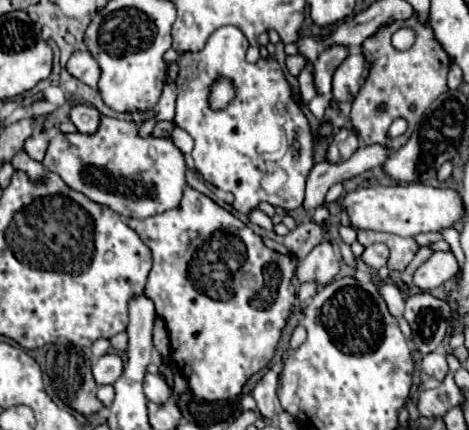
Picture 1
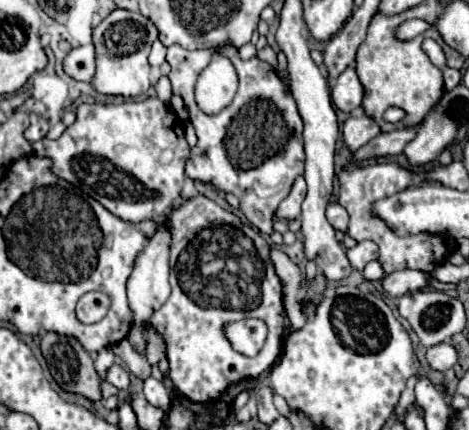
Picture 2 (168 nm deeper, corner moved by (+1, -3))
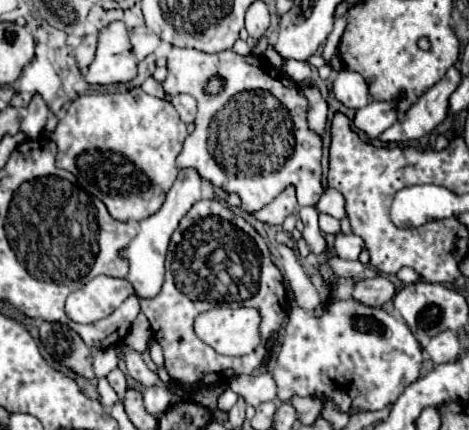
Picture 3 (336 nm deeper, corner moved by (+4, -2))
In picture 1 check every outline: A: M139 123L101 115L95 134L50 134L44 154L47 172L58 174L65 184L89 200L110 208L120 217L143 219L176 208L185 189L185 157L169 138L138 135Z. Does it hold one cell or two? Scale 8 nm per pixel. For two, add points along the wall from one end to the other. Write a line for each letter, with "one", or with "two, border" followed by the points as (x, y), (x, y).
A: one

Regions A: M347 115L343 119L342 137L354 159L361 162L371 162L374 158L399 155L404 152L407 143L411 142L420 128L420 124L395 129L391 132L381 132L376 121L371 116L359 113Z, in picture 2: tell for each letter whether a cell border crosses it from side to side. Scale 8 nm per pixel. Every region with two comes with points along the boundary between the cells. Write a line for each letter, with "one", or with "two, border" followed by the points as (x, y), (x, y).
A: two, border (381, 133), (369, 139), (354, 152)

